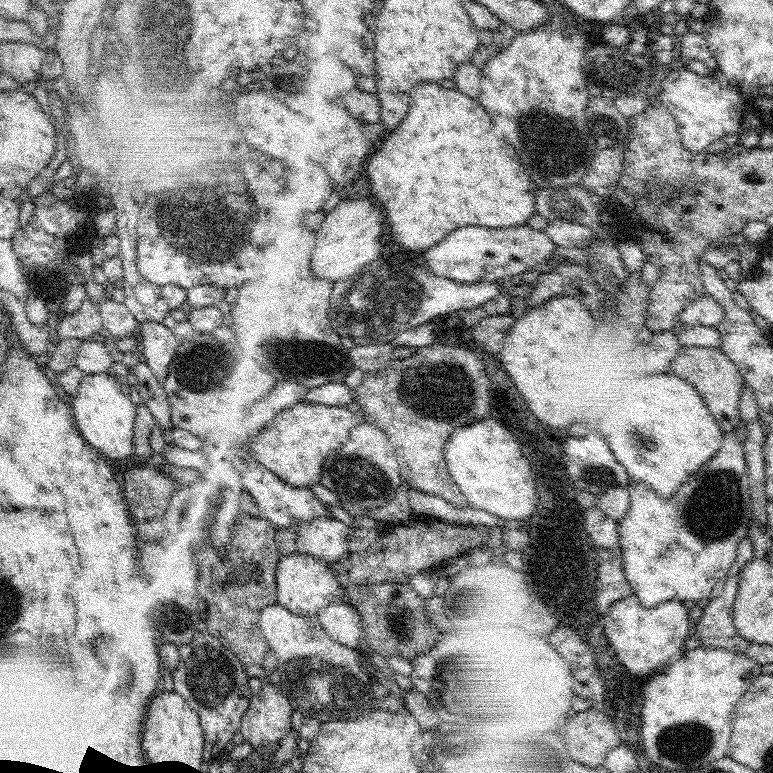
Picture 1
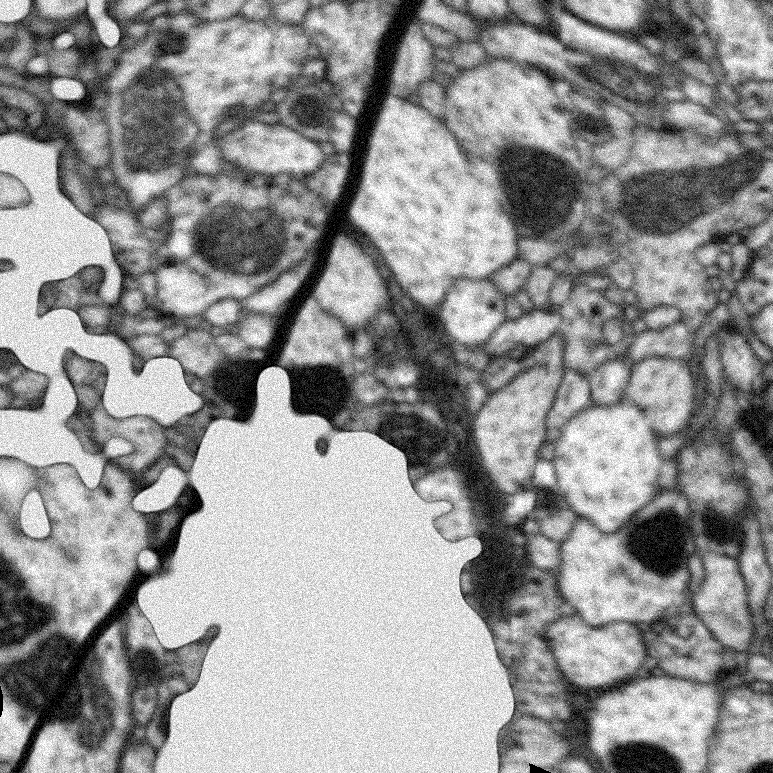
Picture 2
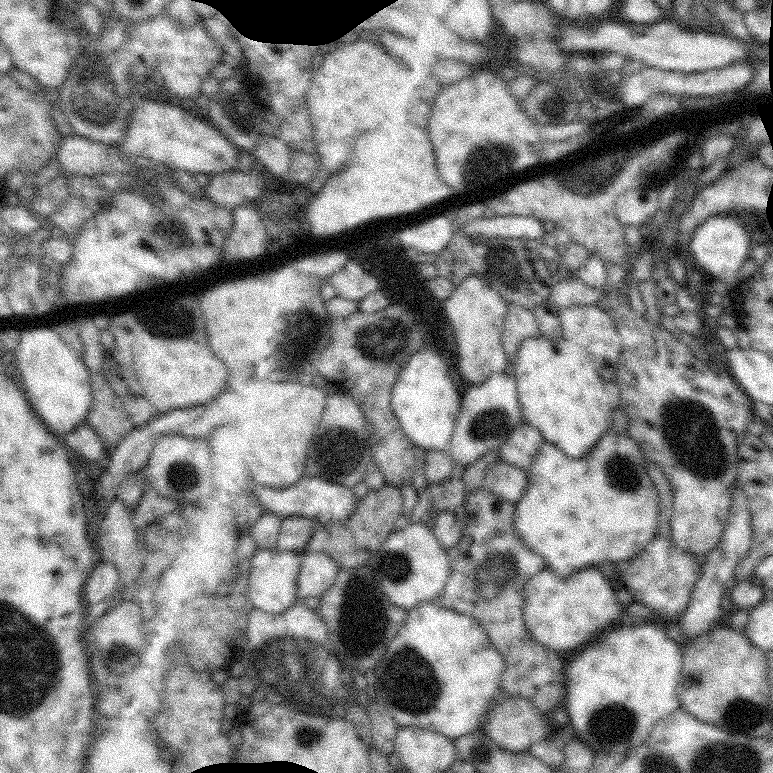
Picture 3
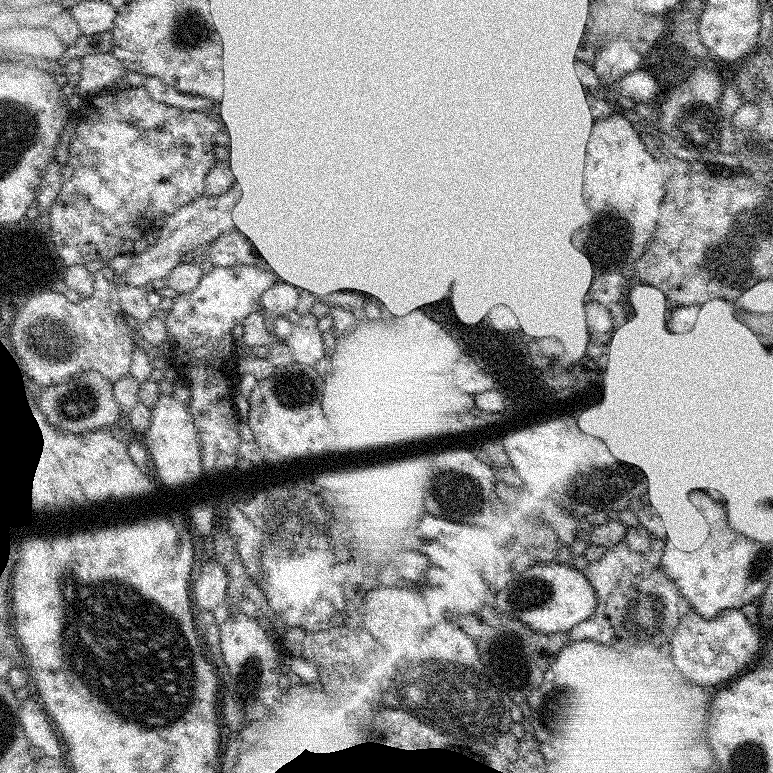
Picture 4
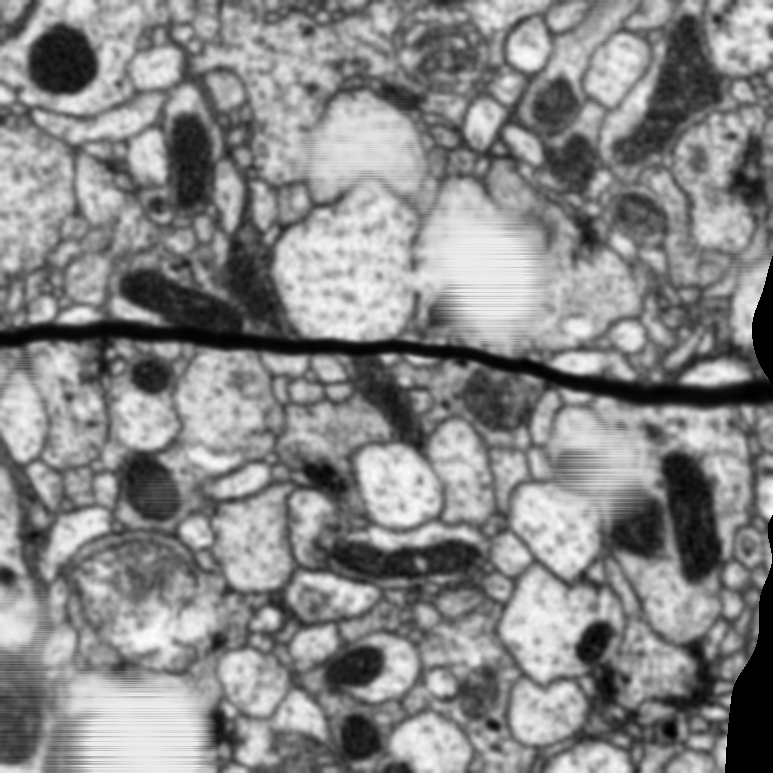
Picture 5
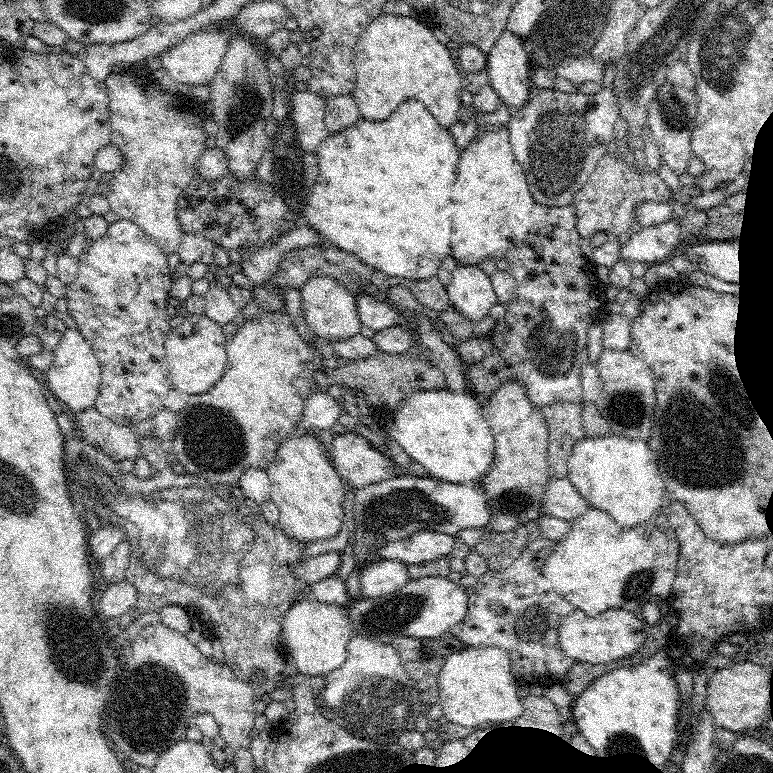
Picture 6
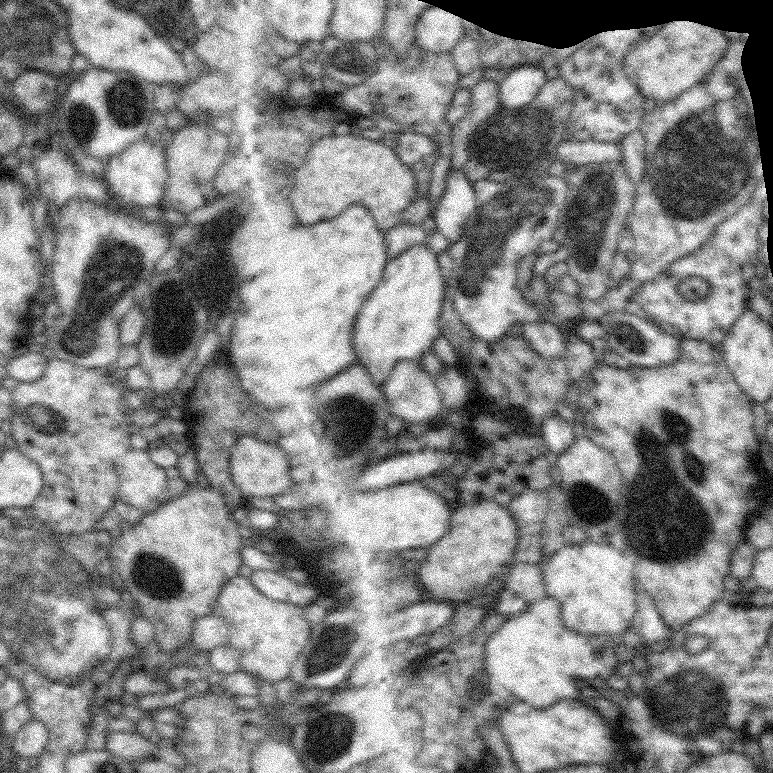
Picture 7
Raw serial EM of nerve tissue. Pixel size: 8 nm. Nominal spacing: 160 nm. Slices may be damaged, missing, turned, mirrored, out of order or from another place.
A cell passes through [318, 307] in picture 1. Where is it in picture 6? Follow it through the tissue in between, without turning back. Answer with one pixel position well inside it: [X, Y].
[237, 424]

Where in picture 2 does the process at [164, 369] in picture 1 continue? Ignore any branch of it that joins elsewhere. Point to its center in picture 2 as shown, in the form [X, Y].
[196, 350]

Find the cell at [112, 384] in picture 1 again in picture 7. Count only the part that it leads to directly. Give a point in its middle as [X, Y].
[15, 482]

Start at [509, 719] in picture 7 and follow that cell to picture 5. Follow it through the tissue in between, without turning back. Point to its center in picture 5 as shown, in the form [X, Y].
[538, 716]

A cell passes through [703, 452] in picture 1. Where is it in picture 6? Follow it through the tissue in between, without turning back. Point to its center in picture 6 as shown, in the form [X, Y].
[620, 475]

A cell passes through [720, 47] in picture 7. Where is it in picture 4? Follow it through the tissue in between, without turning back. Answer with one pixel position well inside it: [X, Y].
[730, 25]

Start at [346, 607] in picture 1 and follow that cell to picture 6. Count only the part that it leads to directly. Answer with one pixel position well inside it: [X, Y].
[386, 576]

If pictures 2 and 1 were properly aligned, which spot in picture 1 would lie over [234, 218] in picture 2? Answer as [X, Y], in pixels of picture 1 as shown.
[203, 196]

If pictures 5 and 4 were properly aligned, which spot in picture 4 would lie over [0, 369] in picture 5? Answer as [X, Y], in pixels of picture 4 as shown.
[141, 391]

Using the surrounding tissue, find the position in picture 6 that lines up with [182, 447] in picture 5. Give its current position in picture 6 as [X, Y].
[238, 390]

